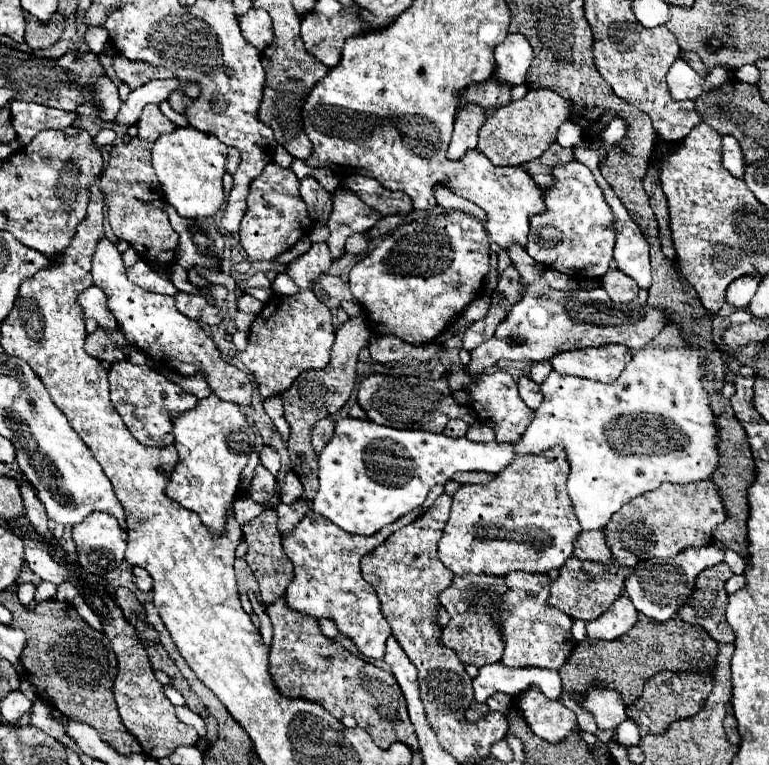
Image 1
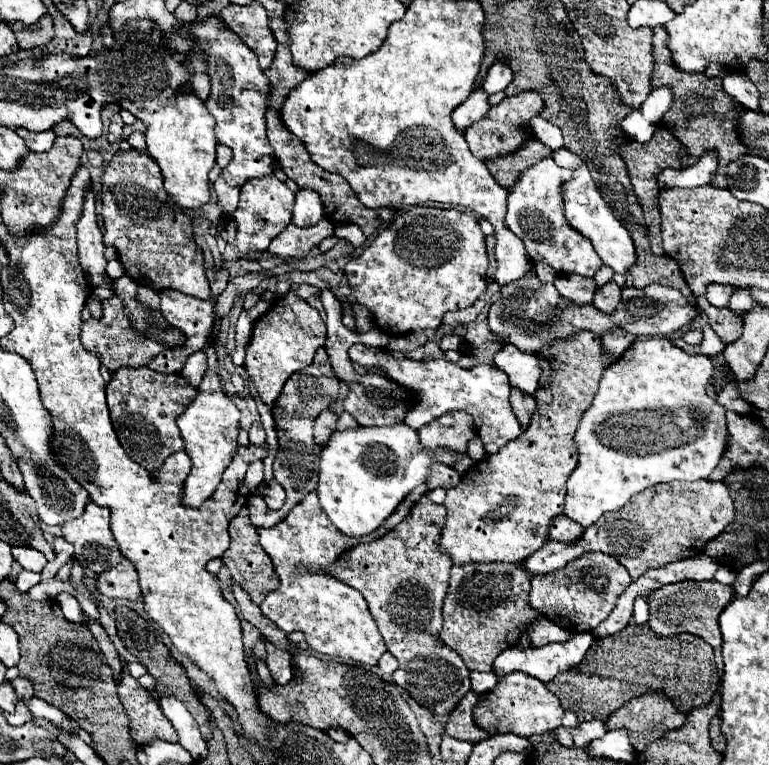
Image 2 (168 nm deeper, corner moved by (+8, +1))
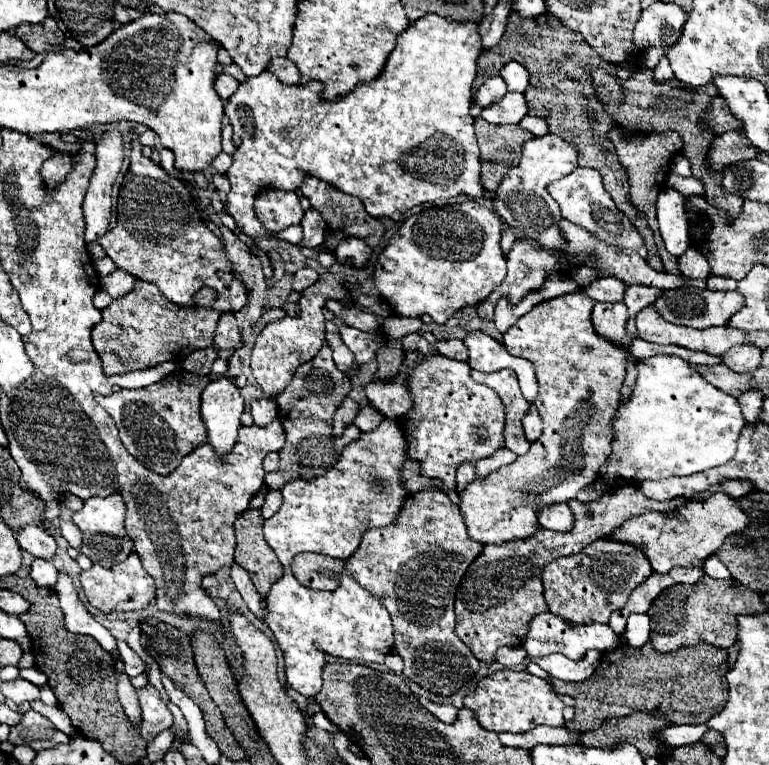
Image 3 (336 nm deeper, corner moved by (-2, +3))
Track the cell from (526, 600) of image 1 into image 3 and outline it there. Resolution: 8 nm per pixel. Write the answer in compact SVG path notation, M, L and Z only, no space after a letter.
M716 492L704 502L688 502L680 506L680 512L646 512L630 518L610 538L636 544L646 552L648 560L652 562L652 570L656 574L666 574L676 566L690 566L690 562L696 558L706 560L732 532L740 532L748 524L750 518L736 508L736 500L732 500L728 494Z

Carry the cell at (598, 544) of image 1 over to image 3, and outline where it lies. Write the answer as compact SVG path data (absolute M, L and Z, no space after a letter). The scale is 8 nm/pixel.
M568 504L544 506L544 510L540 510L540 526L556 532L568 532L574 526L574 514Z

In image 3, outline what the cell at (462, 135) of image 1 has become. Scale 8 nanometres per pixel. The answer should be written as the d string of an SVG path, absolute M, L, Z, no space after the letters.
M492 76L492 78L488 78L488 80L478 88L478 92L476 92L476 102L484 108L484 106L488 106L488 104L498 102L506 92L508 92L508 90L506 90L506 82L502 80L502 76Z

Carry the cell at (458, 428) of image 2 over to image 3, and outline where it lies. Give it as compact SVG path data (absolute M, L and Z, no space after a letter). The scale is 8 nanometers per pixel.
M432 354L432 356L424 356L420 362L412 364L406 374L408 374L408 390L412 396L412 410L408 410L408 414L404 414L404 418L396 418L398 426L402 430L412 430L412 438L416 438L416 442L412 442L412 446L406 446L406 450L404 450L406 458L420 462L422 476L436 478L436 480L444 482L444 486L448 486L448 490L450 490L448 496L454 502L458 502L458 496L454 492L454 476L456 476L458 466L464 462L478 462L482 458L492 456L496 450L504 448L504 434L502 434L504 404L492 388L474 382L474 378L470 376L468 362L458 362L452 358L440 356L440 354Z

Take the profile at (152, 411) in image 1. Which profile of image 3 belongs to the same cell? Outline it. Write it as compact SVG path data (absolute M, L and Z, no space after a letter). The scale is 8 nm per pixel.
M178 370L176 374L140 388L140 390L116 390L104 398L104 410L114 418L120 438L130 454L142 462L148 470L168 476L182 462L186 454L206 442L208 430L200 422L200 394L210 378Z

